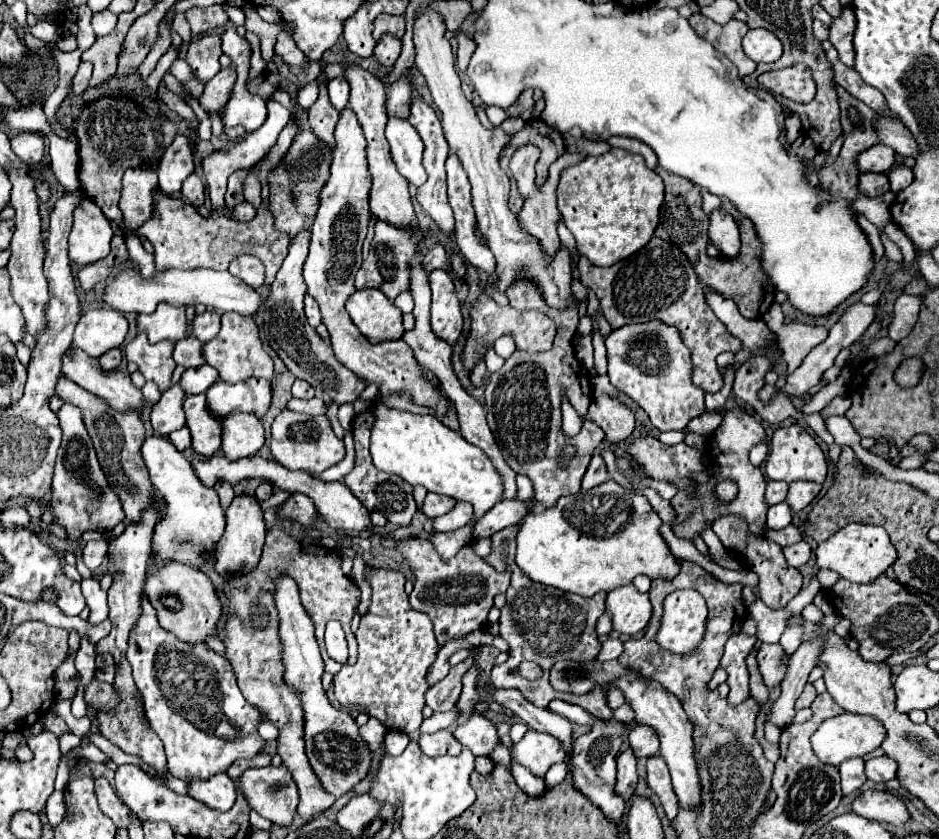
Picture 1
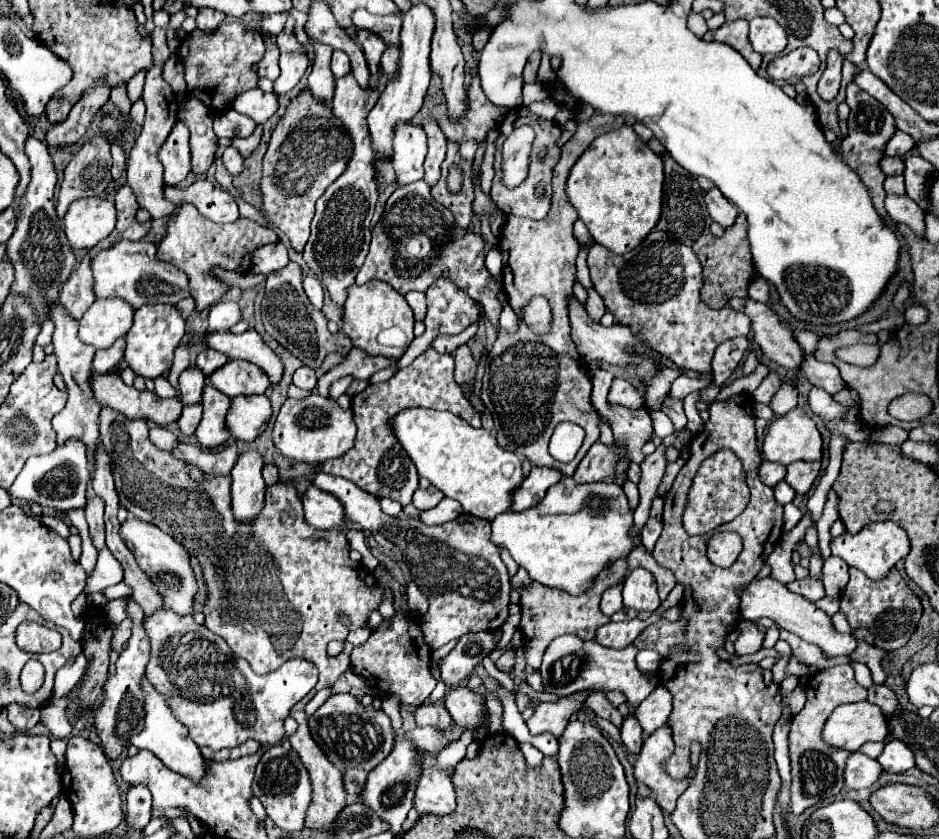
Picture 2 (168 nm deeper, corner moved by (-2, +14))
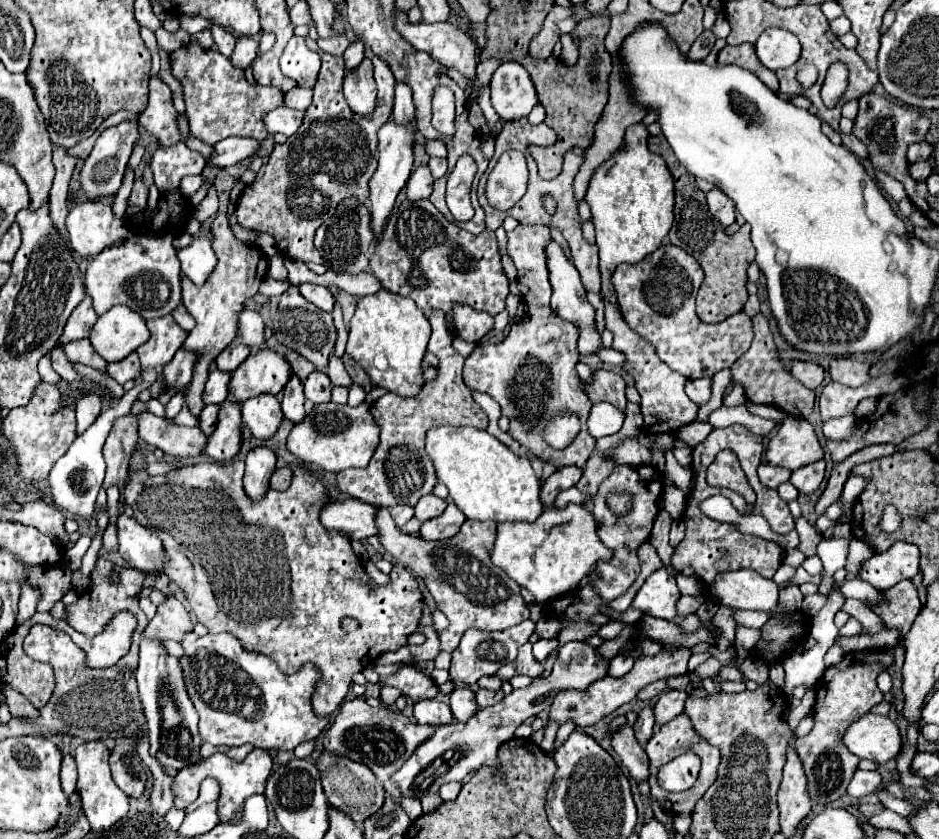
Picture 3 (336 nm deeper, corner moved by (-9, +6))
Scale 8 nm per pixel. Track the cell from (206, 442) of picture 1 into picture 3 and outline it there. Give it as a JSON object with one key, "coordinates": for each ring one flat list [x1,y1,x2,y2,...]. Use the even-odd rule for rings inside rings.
{"coordinates":[[224,400,220,404,216,430,208,438,204,452,216,462,226,462,238,454,240,444,242,444,240,406,234,400]]}

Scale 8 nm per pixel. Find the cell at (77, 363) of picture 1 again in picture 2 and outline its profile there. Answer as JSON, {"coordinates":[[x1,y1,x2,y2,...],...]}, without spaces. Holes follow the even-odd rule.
{"coordinates":[[95,374,93,392,101,406,109,406,129,420,143,418,163,428,177,422,183,410,177,398,161,400,149,390,139,392,135,386,127,386,119,374]]}

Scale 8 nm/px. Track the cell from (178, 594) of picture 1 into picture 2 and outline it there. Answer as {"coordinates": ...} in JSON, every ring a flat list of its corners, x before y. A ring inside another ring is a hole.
{"coordinates":[[127,518,121,524,119,532,121,532,121,538,127,544,127,548,133,552,141,570,145,570,149,574,149,578,153,578,153,582,161,590,161,594,165,594,165,606,169,606,171,610,175,610,181,616,193,614,193,596,197,592,197,582,195,582,193,570,189,566,187,550,177,540,173,540,169,534,165,534,157,526,143,522,139,518]]}

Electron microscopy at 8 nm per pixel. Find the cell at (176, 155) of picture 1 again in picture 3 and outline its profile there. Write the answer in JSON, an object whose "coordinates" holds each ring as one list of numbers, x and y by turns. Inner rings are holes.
{"coordinates":[[178,142,168,148,160,146,152,156,154,182,160,194,178,188,184,176,202,174,204,166,206,166,204,156,200,152,190,150,184,142]]}

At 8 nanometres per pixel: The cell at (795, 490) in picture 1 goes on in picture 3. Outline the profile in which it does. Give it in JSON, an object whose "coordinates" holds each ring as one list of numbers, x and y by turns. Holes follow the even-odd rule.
{"coordinates":[[818,460,814,464,808,464,804,468,798,468,792,472,790,482,802,492,802,494,814,494,818,486,824,480,824,460]]}

